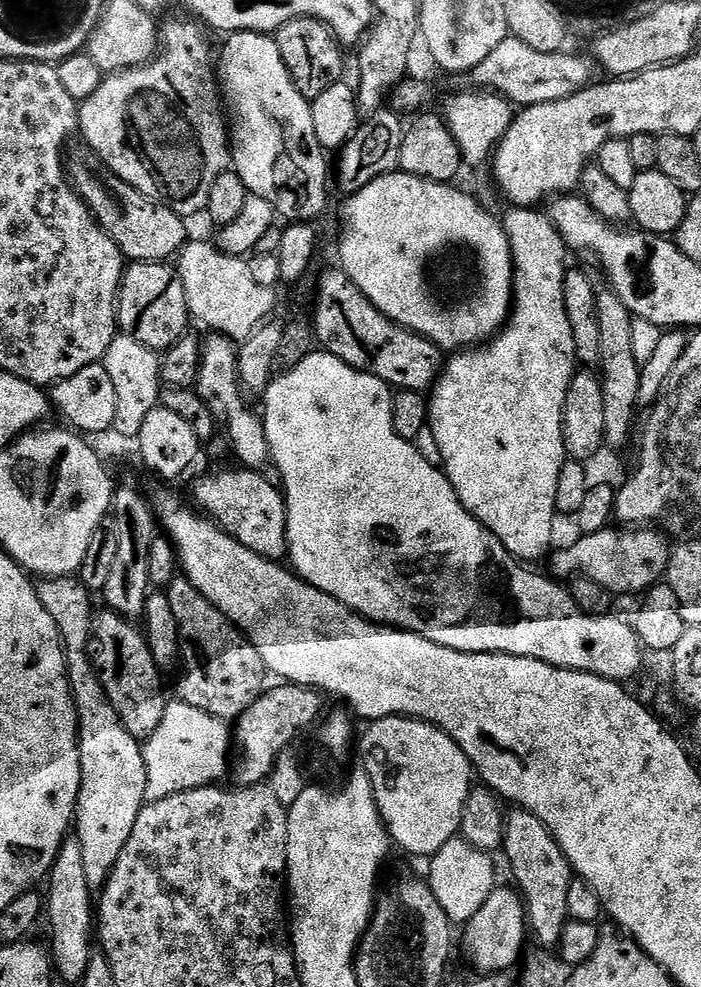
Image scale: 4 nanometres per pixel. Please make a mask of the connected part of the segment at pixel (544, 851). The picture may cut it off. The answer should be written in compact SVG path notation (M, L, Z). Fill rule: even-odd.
M513 807L512 813L504 816L504 846L502 856L508 859L508 864L512 867L512 876L515 887L524 898L524 915L528 922L531 935L536 936L536 940L544 948L559 949L562 930L568 925L570 919L566 910L566 902L570 894L570 886L574 879L572 864L566 858L562 846L550 834L548 827L534 814L525 812L523 808Z

